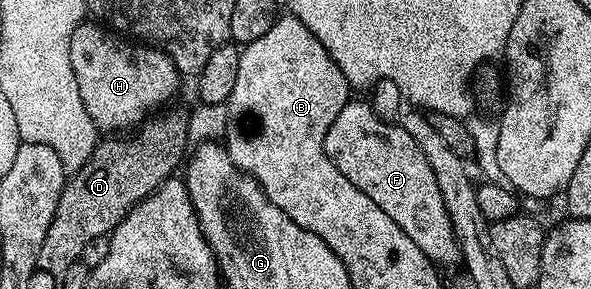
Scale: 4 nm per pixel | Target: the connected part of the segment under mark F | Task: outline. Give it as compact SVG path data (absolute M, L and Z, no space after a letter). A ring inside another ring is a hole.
M350 100L342 105L339 116L333 118L331 128L325 131L325 155L332 158L339 172L343 172L343 176L347 176L347 180L351 180L351 184L355 184L359 192L371 196L371 200L375 200L375 204L379 204L379 208L383 208L383 212L387 212L387 216L391 216L391 220L395 220L395 224L399 224L399 228L403 228L403 232L407 232L407 236L415 240L417 247L428 256L430 262L441 268L461 262L461 249L447 216L435 172L431 172L427 156L423 156L419 144L411 140L405 129L377 117L368 101Z

